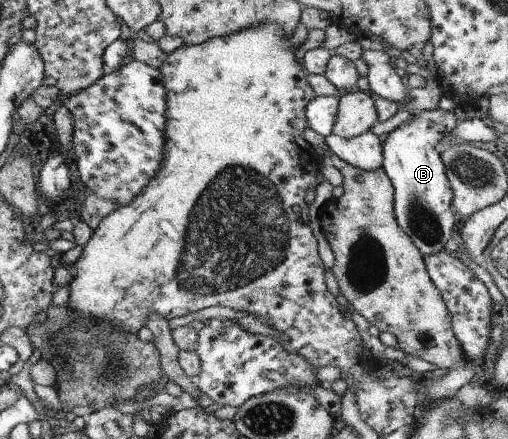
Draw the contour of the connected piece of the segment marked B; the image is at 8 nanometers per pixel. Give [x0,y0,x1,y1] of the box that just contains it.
[382,105,459,258]

